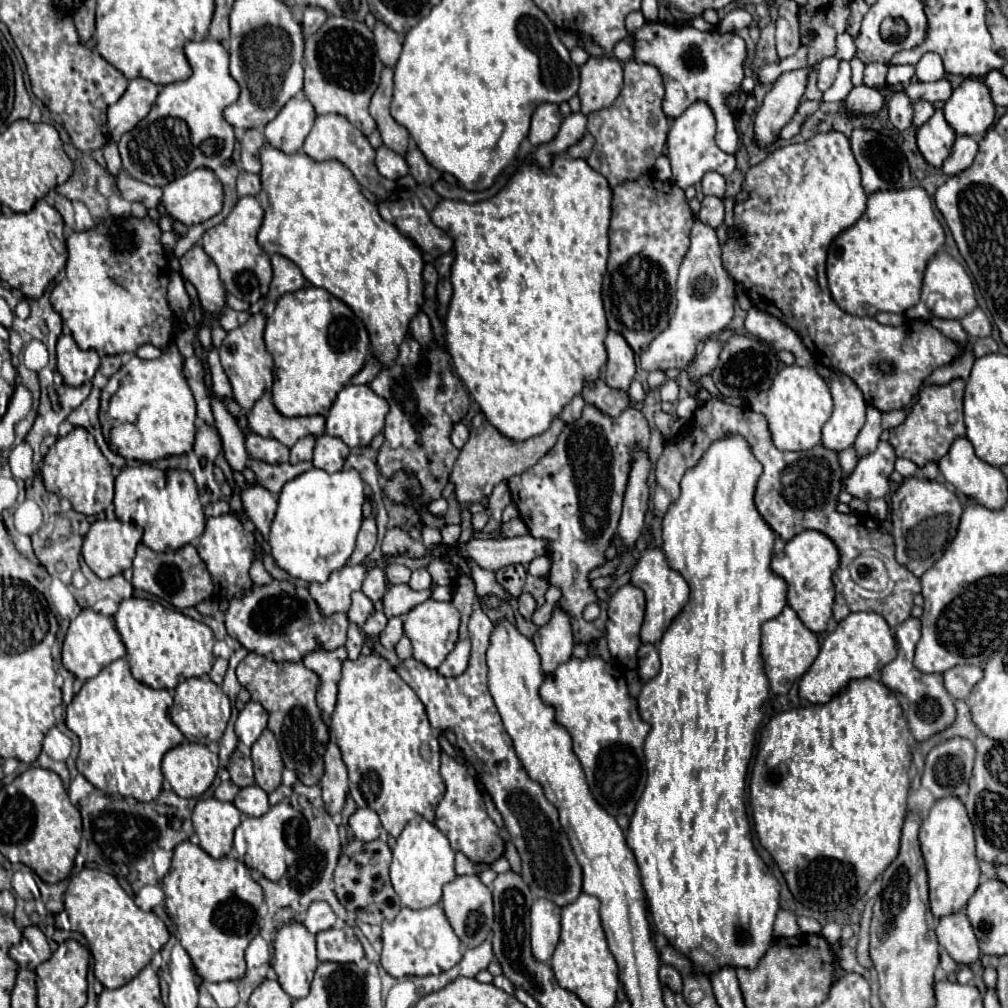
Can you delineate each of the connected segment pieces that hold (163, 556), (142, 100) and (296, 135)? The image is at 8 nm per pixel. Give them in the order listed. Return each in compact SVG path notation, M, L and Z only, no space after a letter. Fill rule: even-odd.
M139 543L137 555L133 559L133 581L131 583L135 589L157 595L163 601L175 605L177 609L193 607L193 605L201 603L213 595L211 575L209 575L205 563L201 561L201 557L197 555L197 549L193 545L183 545L177 551L157 553L157 551L149 549L147 545Z
M131 79L125 95L109 107L109 135L117 143L119 137L131 131L151 109L157 99L157 85L147 79Z
M297 95L285 103L285 107L271 123L267 123L265 127L267 141L273 147L279 147L281 151L287 153L299 151L313 127L315 117L317 115L313 105L305 97Z

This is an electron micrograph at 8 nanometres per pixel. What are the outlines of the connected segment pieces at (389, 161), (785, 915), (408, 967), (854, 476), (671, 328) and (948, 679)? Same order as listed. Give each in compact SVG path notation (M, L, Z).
M381 145L377 149L377 157L375 157L375 165L379 169L379 173L387 179L401 179L405 175L409 175L409 165L405 161L405 157L397 155L395 151L391 151L389 147Z
M779 909L777 921L775 921L775 937L795 937L799 933L801 929L797 925L797 917L791 911Z
M433 905L429 909L419 911L403 907L393 921L385 921L381 927L383 927L381 965L395 979L437 975L451 969L461 959L461 941L451 929L441 905Z
M881 441L877 451L859 459L855 471L843 481L845 489L863 501L885 497L889 493L889 477L895 465L895 451L887 441Z
M699 219L693 221L689 233L689 251L683 257L679 277L677 277L677 309L669 319L665 331L661 331L649 345L639 353L641 367L645 371L667 371L667 369L683 369L695 357L695 349L701 341L707 341L717 331L723 331L731 317L735 305L735 287L733 279L725 271L721 263L721 245L715 235L715 229L701 223Z
M957 665L943 673L945 689L953 699L965 699L973 685L983 677L983 669L975 665Z

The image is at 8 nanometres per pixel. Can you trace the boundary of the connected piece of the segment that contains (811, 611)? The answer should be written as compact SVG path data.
M807 529L787 541L785 551L773 557L771 567L777 575L785 577L785 581L789 583L787 601L789 601L789 607L799 615L799 619L813 633L825 631L827 621L831 619L831 609L833 609L833 599L835 599L835 585L831 577L835 569L839 567L837 545L821 531Z

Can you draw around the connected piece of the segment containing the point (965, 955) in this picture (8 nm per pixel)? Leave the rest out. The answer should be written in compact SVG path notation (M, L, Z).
M963 911L941 917L935 931L937 931L939 945L947 949L947 953L959 965L971 965L979 957L979 945L973 927Z

